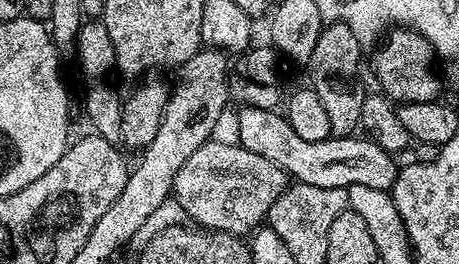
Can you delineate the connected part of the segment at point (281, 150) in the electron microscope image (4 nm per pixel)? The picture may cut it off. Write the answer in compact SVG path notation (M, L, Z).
M243 107L241 111L242 113L238 116L237 143L241 144L243 148L252 150L252 154L260 154L276 166L280 166L285 170L287 177L293 178L297 183L344 189L352 186L372 186L372 190L389 192L391 186L394 185L394 180L398 177L399 165L394 164L395 157L383 149L373 138L361 140L361 135L351 134L349 136L334 136L320 142L304 142L304 138L298 137L296 130L292 130L285 115L279 114L277 111L248 107Z

